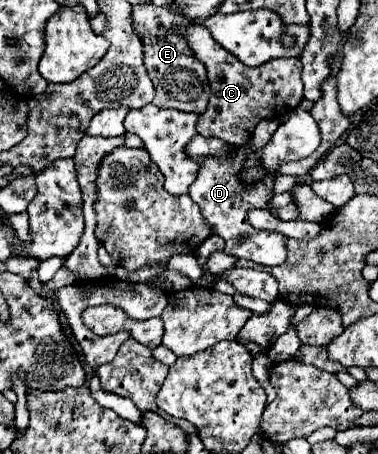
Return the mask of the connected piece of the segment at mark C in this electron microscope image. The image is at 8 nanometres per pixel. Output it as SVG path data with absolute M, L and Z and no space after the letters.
M203 25L193 27L179 27L181 35L187 35L189 45L197 59L201 59L207 67L207 77L211 85L211 99L207 111L199 117L197 133L203 137L217 137L235 147L245 145L253 129L263 119L277 119L283 113L293 111L303 99L301 87L301 61L299 59L273 59L263 63L261 67L245 67L235 55L229 55L211 35L205 31Z

